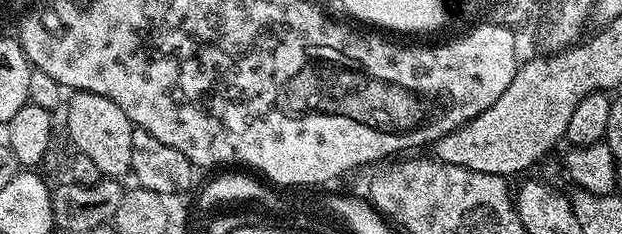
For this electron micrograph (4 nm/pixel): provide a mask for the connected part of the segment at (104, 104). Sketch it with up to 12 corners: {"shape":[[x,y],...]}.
{"shape":[[78,90],[65,103],[77,153],[125,179],[132,132],[108,96]]}

